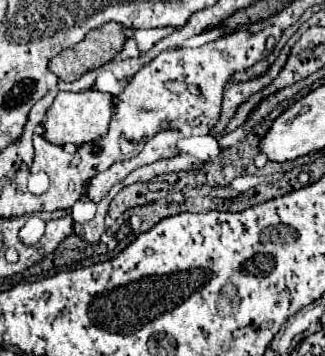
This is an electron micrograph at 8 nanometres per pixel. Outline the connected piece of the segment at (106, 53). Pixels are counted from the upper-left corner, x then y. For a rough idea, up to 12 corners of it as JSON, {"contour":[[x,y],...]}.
{"contour":[[102,23],[60,51],[48,69],[60,81],[112,61],[122,25]]}

